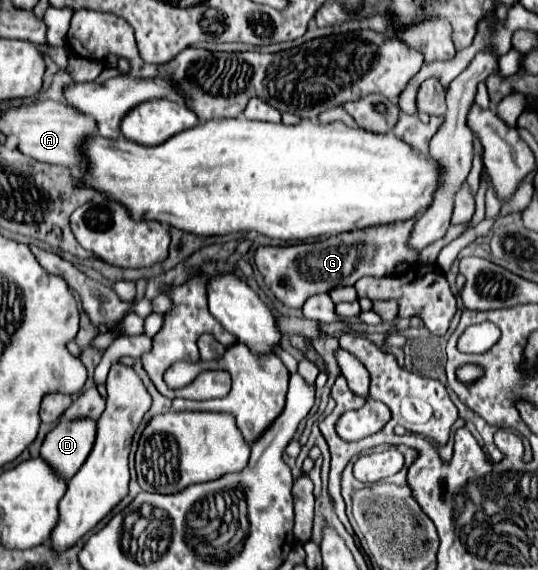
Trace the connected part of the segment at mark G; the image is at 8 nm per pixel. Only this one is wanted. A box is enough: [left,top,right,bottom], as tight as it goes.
[254,221,418,307]

